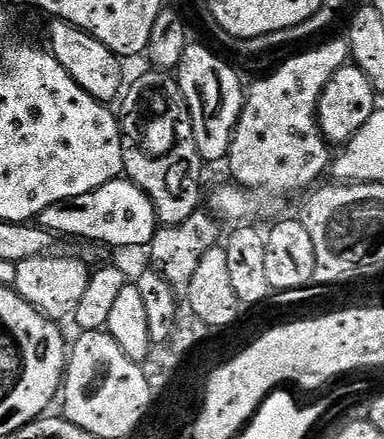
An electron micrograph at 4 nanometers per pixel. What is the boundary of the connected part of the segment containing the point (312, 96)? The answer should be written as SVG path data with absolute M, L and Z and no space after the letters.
M339 37L285 60L272 75L246 88L243 112L235 126L226 157L235 178L232 180L238 186L260 193L295 191L298 187L310 188L320 182L318 179L323 171L325 175L330 168L333 151L319 132L319 98L333 73L348 63L347 40Z

